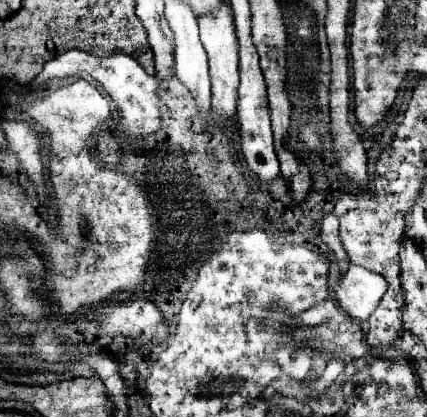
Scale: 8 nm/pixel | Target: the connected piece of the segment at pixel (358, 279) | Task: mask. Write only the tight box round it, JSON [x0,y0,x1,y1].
[335,264,387,320]

